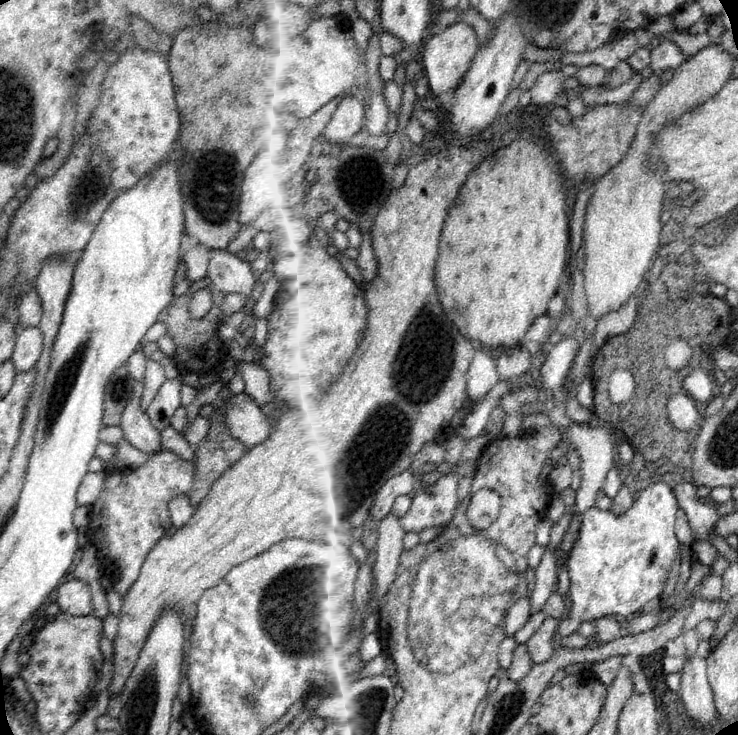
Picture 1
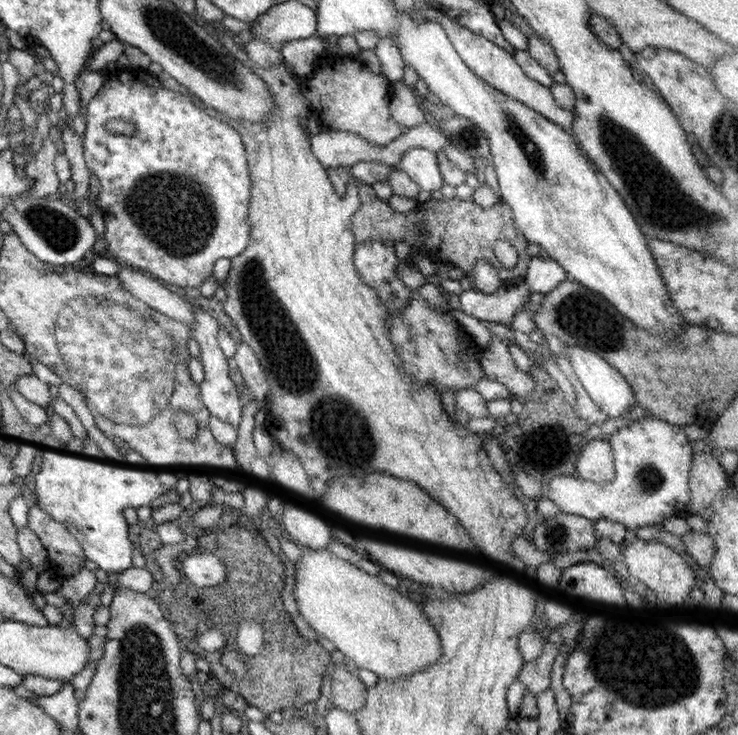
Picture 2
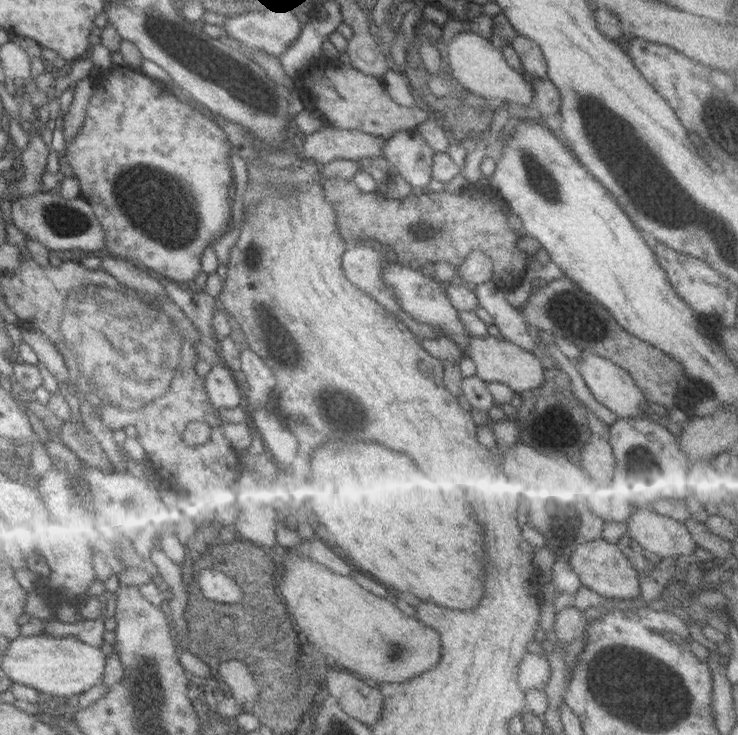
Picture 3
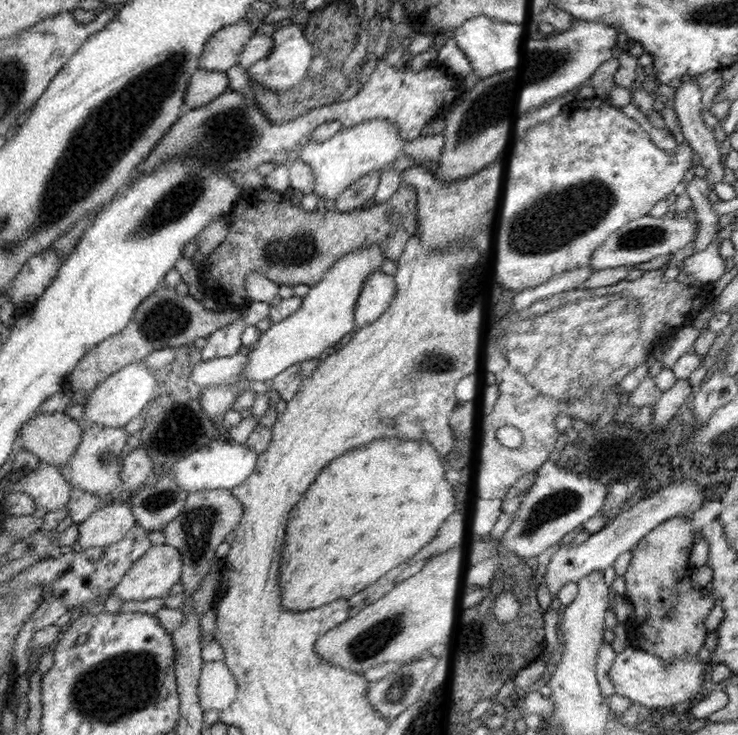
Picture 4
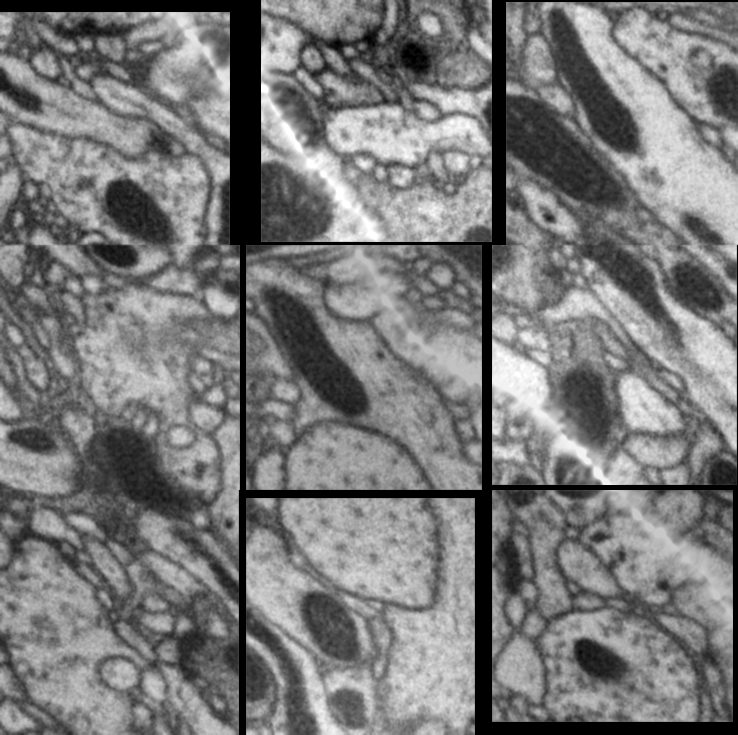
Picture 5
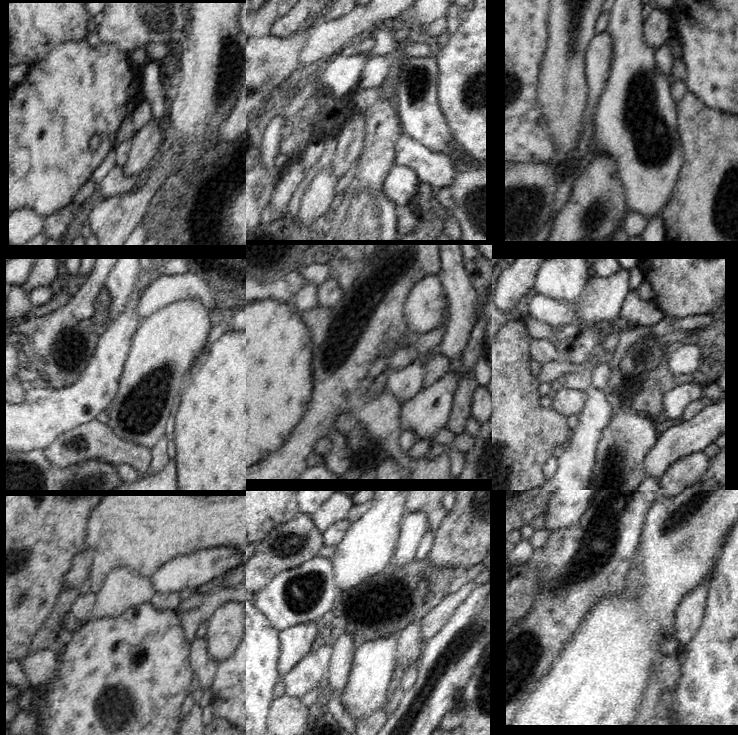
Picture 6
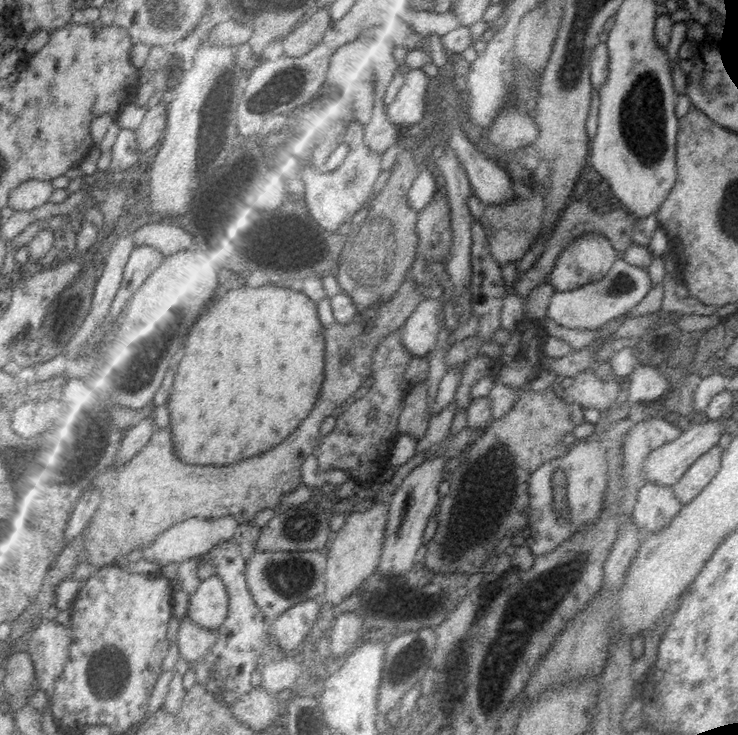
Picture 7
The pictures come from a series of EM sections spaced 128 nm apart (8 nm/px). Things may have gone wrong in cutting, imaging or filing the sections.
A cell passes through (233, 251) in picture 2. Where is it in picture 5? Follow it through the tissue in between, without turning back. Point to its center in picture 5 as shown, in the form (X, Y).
(156, 204)

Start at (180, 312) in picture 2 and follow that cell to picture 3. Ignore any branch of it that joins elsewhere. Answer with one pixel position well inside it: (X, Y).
(131, 276)

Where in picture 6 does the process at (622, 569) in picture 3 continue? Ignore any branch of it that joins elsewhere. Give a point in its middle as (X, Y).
(227, 624)

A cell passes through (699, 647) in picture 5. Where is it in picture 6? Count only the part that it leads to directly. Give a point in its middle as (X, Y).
(188, 733)

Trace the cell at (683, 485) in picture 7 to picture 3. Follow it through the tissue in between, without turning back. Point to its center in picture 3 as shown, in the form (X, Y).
(533, 65)

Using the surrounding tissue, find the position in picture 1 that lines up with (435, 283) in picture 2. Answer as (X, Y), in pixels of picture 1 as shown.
(256, 352)

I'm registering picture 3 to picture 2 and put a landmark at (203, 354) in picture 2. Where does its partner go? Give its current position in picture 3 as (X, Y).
(199, 343)

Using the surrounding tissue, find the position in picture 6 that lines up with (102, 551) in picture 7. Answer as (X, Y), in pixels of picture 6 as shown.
(115, 577)

